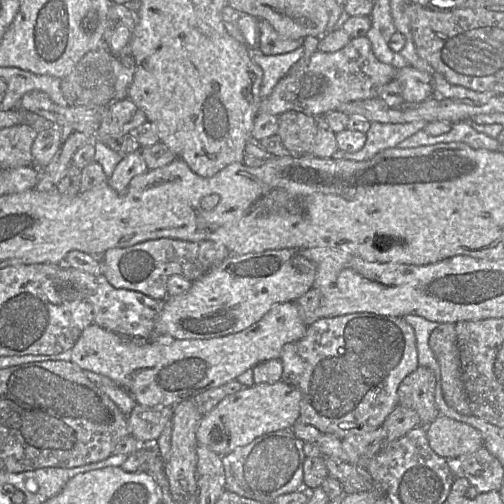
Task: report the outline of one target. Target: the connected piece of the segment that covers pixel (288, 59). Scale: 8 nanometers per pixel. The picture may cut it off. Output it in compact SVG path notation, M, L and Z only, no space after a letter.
M301 46L292 52L278 55L265 55L257 48L249 49L249 54L253 62L263 70L261 96L264 98L269 96L276 84L292 70L303 56L304 48Z

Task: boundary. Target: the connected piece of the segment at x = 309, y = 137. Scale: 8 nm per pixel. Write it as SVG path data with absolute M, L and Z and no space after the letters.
M298 111L279 116L278 136L290 155L311 155L318 133L317 118Z

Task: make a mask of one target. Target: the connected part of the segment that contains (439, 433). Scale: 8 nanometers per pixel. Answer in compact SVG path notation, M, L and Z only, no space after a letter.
M443 415L427 426L427 437L431 449L444 458L471 454L484 446L479 430Z

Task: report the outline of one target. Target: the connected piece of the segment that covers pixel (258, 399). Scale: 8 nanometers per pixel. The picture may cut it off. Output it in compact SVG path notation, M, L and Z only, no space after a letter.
M282 380L272 384L262 383L245 387L226 396L201 418L196 429L196 439L221 457L225 456L264 434L292 429L300 417L301 400L300 391Z

